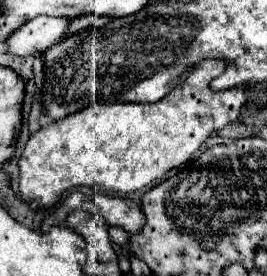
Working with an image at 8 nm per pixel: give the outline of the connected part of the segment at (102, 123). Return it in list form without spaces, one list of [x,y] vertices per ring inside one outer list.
[[[202,61],[196,71],[156,103],[112,103],[90,105],[60,121],[54,121],[30,135],[24,153],[20,157],[20,197],[24,201],[40,201],[42,207],[52,207],[60,201],[60,195],[78,185],[102,185],[110,191],[132,193],[148,187],[150,183],[164,179],[166,173],[178,171],[190,163],[200,145],[210,133],[226,127],[238,119],[240,109],[248,101],[246,87],[232,87],[228,91],[212,91],[210,81],[224,73],[222,61]]]

